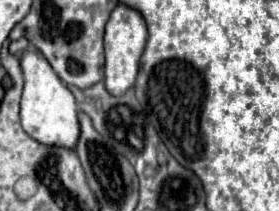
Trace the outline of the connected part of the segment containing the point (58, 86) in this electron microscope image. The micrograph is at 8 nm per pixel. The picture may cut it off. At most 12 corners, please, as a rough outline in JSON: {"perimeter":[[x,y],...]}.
{"perimeter":[[38,50],[20,68],[24,132],[74,148],[78,104]]}

